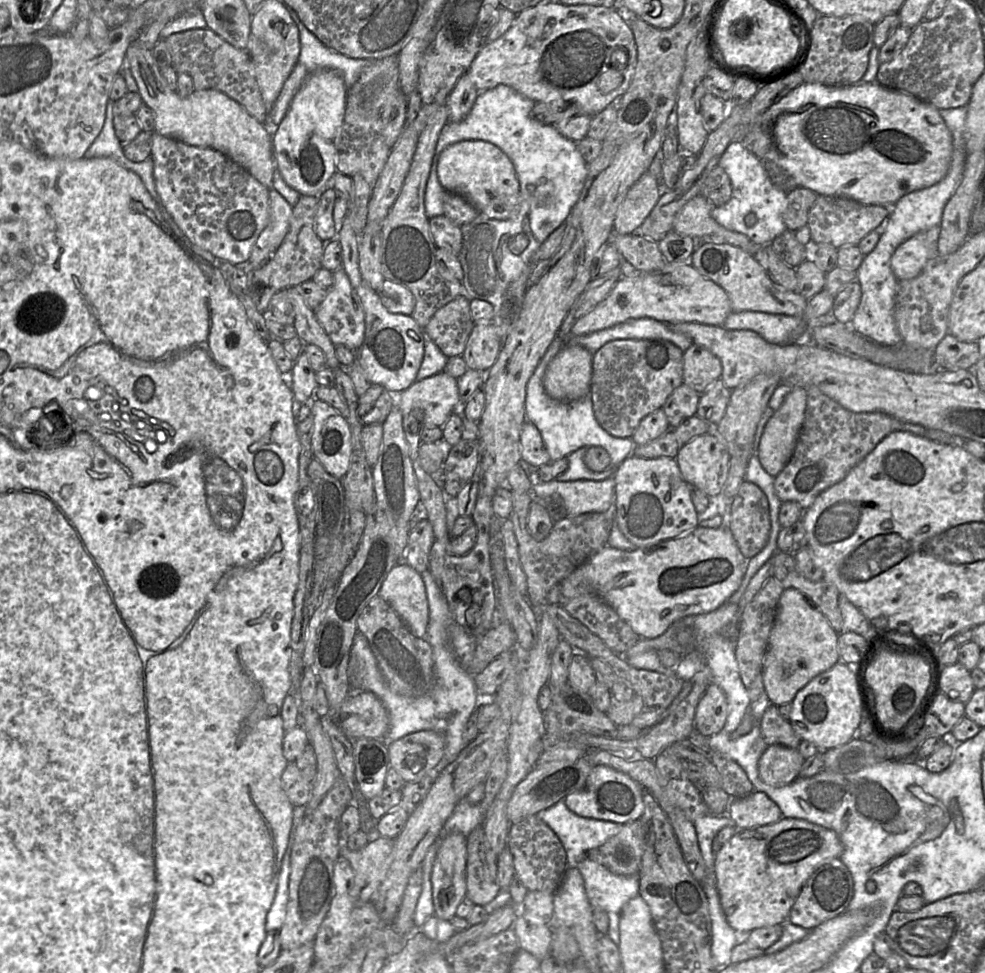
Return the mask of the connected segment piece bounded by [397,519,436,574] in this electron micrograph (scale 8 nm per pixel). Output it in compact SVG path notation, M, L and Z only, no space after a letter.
M422 519L410 531L404 559L397 564L407 564L419 574L429 570L429 555L435 540L431 523L427 519Z

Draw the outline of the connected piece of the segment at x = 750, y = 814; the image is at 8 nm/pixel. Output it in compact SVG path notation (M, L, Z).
M754 790L741 798L732 798L728 816L737 829L752 829L773 824L783 818L779 806L765 793Z

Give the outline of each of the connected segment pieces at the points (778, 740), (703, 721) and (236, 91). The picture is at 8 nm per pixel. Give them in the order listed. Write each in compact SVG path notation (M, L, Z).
M771 704L761 718L762 738L768 746L783 745L797 749L801 738L795 732L789 720L781 717L777 707Z
M710 683L703 693L695 712L695 729L710 737L719 733L727 720L728 703L722 689Z
M209 28L191 29L164 39L177 73L186 73L193 80L194 90L215 89L238 102L259 123L267 119L267 108L256 79L253 62L247 51L237 49Z

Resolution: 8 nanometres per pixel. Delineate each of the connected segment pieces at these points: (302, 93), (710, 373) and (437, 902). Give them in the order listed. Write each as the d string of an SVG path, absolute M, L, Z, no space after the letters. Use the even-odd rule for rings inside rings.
M335 70L311 74L293 97L272 137L277 167L285 182L301 195L319 196L337 171L335 138L344 122L347 91L342 75Z
M692 343L683 355L683 383L704 393L721 378L721 361L703 346Z
M460 832L446 836L432 869L434 916L450 921L466 897L467 837Z

